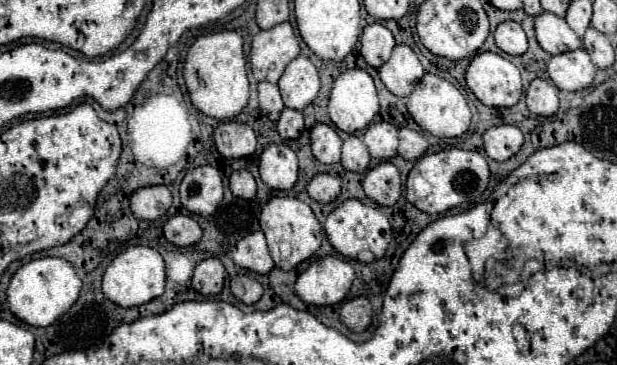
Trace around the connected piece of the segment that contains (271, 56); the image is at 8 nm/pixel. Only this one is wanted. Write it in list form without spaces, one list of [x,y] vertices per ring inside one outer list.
[[[288,21],[272,29],[260,31],[252,39],[252,49],[250,49],[250,67],[256,81],[278,83],[286,65],[298,53],[300,45]]]

